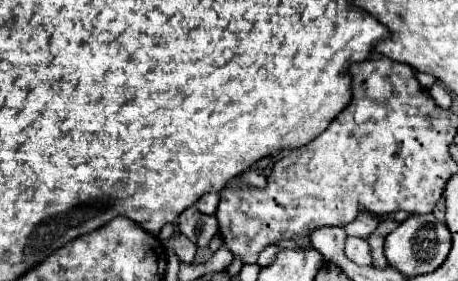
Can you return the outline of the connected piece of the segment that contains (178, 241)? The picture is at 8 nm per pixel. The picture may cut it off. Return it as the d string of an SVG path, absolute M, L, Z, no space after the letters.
M184 235L180 237L172 237L166 241L166 247L172 247L180 259L180 263L192 263L194 255L196 255L196 245L190 243L190 239L186 239Z

